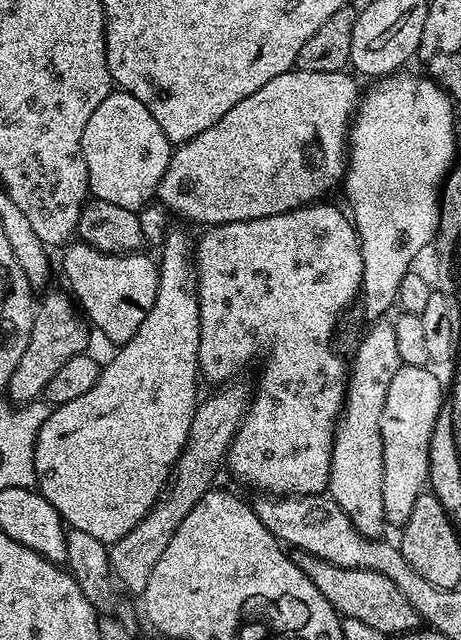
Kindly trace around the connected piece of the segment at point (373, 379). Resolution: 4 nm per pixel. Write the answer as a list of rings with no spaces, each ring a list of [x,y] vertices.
[[[380,318],[377,324],[372,324],[368,328],[368,333],[360,340],[360,345],[356,348],[352,360],[350,356],[350,367],[348,370],[348,389],[344,395],[344,411],[340,414],[340,423],[336,425],[336,436],[332,439],[332,461],[330,462],[330,478],[328,479],[327,495],[331,496],[334,502],[338,502],[338,506],[342,506],[342,510],[346,514],[346,518],[350,518],[350,522],[354,522],[354,526],[364,536],[380,538],[385,535],[386,521],[384,519],[384,507],[382,506],[382,434],[380,433],[380,423],[382,422],[382,410],[386,404],[386,390],[390,388],[390,382],[394,378],[394,374],[398,374],[401,368],[400,355],[398,354],[398,344],[394,342],[394,330],[391,323],[387,319]]]

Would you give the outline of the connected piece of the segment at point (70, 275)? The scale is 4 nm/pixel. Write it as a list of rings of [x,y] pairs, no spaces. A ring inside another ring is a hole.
[[[72,242],[63,249],[64,252],[64,276],[72,287],[74,300],[82,309],[87,323],[93,329],[95,327],[112,346],[123,346],[127,340],[138,334],[138,326],[142,326],[142,318],[154,306],[154,298],[158,294],[158,278],[160,269],[157,261],[148,256],[140,256],[139,251],[121,254],[119,252],[103,252],[83,242]]]

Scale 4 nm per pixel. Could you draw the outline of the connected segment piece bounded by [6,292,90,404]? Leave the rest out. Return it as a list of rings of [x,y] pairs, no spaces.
[[[60,292],[50,293],[35,307],[32,317],[30,340],[22,353],[18,367],[8,383],[7,397],[16,404],[31,403],[39,399],[52,376],[70,358],[85,353],[88,344],[87,323],[79,314],[77,307]]]

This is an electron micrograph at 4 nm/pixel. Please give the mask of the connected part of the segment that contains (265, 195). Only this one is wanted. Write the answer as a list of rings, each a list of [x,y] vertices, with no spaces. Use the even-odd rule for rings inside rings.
[[[293,70],[286,74],[278,74],[278,78],[270,78],[262,90],[254,90],[250,98],[242,98],[238,106],[226,110],[222,118],[210,130],[202,130],[194,138],[190,138],[185,144],[179,145],[173,151],[170,162],[166,166],[166,174],[162,174],[160,184],[154,193],[155,199],[160,199],[160,204],[168,212],[173,212],[176,216],[181,216],[184,220],[189,220],[192,224],[229,224],[230,222],[246,222],[254,218],[270,218],[270,214],[282,214],[286,210],[301,208],[307,204],[314,204],[325,199],[324,196],[331,188],[339,189],[344,179],[344,169],[346,167],[346,137],[350,132],[350,125],[354,113],[358,108],[358,91],[356,84],[348,77],[347,71],[331,72],[330,74],[314,74],[310,70]]]

